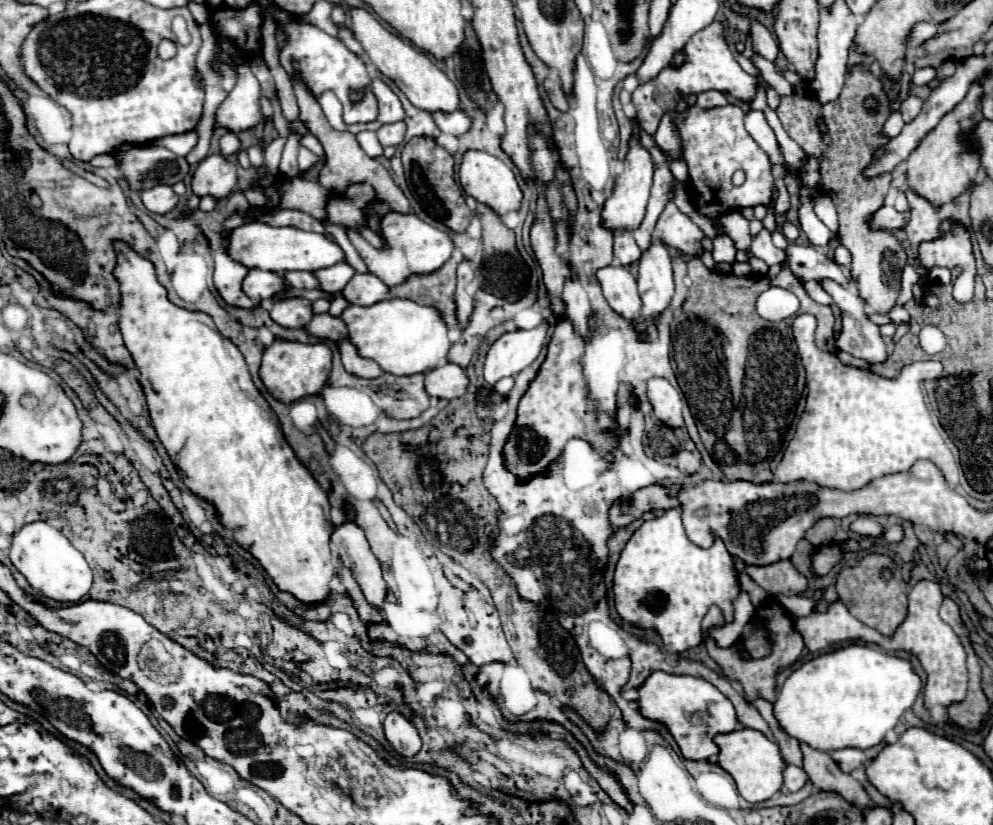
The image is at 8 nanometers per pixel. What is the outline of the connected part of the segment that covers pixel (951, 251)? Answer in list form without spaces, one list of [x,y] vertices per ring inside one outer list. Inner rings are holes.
[[[944,219],[942,235],[932,241],[922,241],[918,255],[926,267],[960,267],[962,273],[956,281],[956,299],[966,303],[974,295],[974,277],[976,277],[976,259],[972,249],[972,233],[952,219]]]

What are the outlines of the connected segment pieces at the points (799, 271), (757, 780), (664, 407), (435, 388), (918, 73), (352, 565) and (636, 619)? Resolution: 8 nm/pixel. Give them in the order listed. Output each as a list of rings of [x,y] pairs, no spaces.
[[[790,243],[786,247],[788,253],[788,269],[800,279],[800,281],[810,281],[810,279],[822,279],[822,277],[834,277],[840,285],[848,285],[848,279],[838,263],[828,259],[822,251],[816,247],[802,247],[796,243]]]
[[[738,729],[732,733],[716,735],[714,743],[718,745],[718,765],[734,779],[738,793],[748,803],[760,803],[770,799],[782,787],[782,769],[786,767],[780,749],[774,741],[768,741],[762,733],[754,729]]]
[[[660,377],[648,381],[648,401],[654,409],[654,415],[668,427],[682,427],[682,395]]]
[[[446,363],[442,367],[436,367],[426,373],[424,377],[424,389],[430,397],[438,399],[456,399],[466,393],[468,377],[462,367],[454,363]]]
[[[924,67],[924,69],[916,69],[912,73],[912,83],[914,85],[928,85],[936,75],[936,69],[934,67]]]
[[[348,509],[348,519],[344,525],[338,525],[332,533],[332,549],[344,561],[358,581],[366,601],[374,609],[382,609],[386,599],[386,581],[382,579],[380,563],[368,547],[364,531],[352,523],[352,511]]]
[[[668,509],[664,515],[644,521],[626,543],[624,551],[620,553],[620,559],[614,569],[614,607],[616,613],[628,621],[630,625],[638,629],[654,629],[662,645],[668,653],[682,653],[686,649],[700,645],[700,629],[702,629],[702,617],[708,613],[712,605],[720,607],[724,619],[734,619],[734,597],[740,595],[740,583],[738,583],[738,571],[734,567],[734,561],[720,539],[708,549],[702,549],[694,545],[684,531],[680,509]]]

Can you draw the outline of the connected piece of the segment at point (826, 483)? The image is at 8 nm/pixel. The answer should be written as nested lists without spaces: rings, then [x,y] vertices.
[[[798,315],[792,321],[794,341],[798,345],[800,361],[806,369],[808,393],[806,409],[798,421],[794,439],[788,443],[784,451],[782,463],[774,471],[774,479],[780,483],[792,483],[792,481],[804,479],[828,489],[856,491],[856,489],[866,487],[878,477],[910,469],[918,459],[930,459],[942,471],[944,479],[950,485],[958,485],[960,465],[954,461],[952,453],[944,445],[938,431],[934,429],[930,413],[924,403],[922,389],[920,389],[920,383],[924,379],[940,377],[942,365],[938,361],[918,361],[904,367],[898,379],[884,379],[872,371],[862,371],[862,369],[844,365],[834,353],[820,351],[814,345],[814,331],[816,331],[816,319],[810,315]]]

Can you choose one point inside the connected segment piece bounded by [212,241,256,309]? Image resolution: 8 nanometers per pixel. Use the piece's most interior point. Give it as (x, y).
(228, 274)

